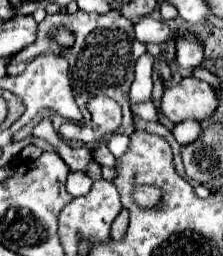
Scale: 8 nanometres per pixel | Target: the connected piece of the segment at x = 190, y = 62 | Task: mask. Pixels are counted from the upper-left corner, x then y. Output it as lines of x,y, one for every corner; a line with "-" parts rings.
176,37
176,49
178,49
178,65
186,69
196,69
202,65
202,47
198,41
192,41
188,37

